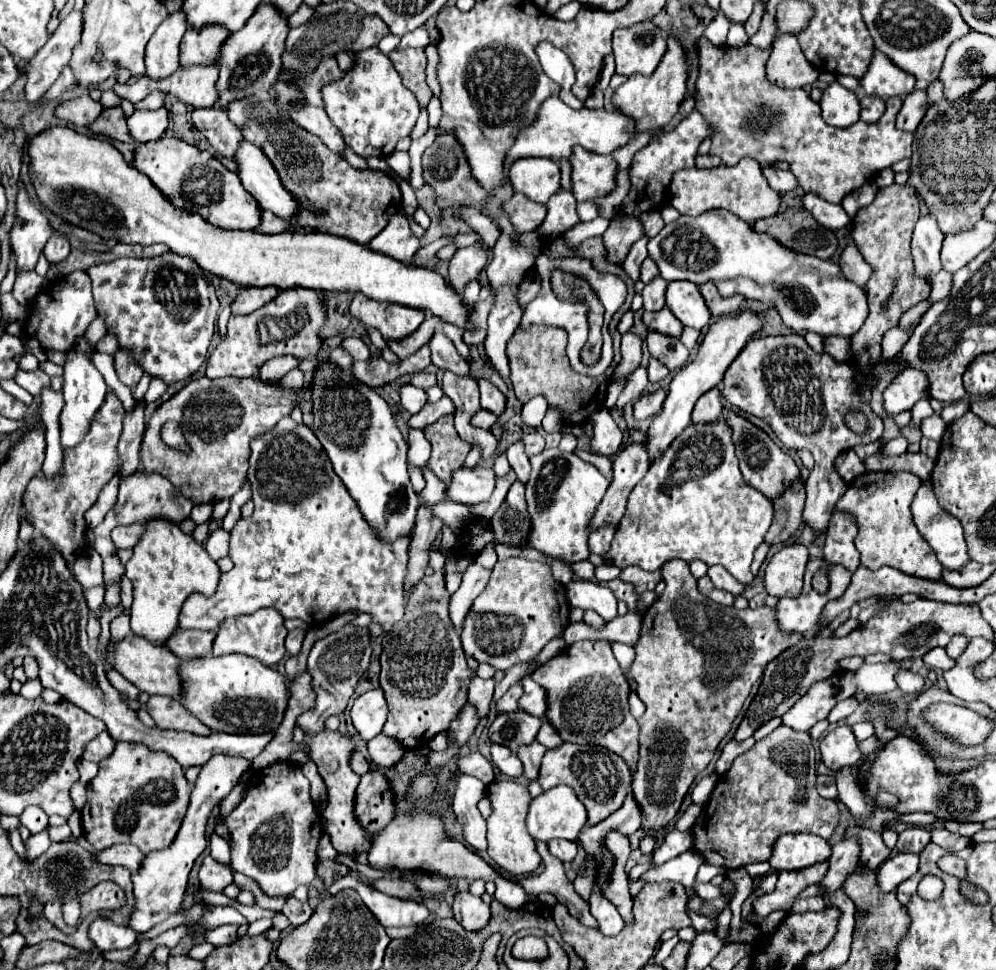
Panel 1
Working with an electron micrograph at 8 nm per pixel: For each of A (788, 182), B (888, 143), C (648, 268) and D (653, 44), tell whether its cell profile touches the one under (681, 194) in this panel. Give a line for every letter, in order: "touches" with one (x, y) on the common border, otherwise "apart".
A: touches (767, 181)
B: touches (728, 164)
C: apart
D: apart

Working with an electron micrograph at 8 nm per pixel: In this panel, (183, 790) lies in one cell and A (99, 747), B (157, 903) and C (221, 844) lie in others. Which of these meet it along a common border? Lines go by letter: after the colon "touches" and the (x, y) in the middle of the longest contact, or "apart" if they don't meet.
A: touches (110, 754)
B: touches (179, 827)
C: apart

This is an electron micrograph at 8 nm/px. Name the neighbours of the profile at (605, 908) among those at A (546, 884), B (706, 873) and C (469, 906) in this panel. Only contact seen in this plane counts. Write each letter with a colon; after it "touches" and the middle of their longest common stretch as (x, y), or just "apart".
A: touches (591, 915)
B: apart
C: apart

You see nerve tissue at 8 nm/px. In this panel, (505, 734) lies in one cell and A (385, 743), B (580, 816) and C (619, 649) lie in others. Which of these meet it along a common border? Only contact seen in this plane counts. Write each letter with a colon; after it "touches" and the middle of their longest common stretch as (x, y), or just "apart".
A: apart
B: apart
C: apart

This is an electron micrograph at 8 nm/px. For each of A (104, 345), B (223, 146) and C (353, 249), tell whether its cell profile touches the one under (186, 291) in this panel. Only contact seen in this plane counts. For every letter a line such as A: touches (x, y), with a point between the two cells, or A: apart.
A: touches (116, 335)
B: apart
C: touches (191, 258)

